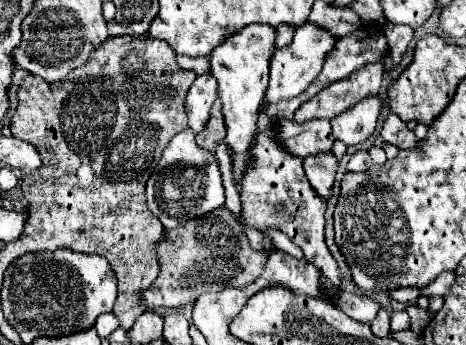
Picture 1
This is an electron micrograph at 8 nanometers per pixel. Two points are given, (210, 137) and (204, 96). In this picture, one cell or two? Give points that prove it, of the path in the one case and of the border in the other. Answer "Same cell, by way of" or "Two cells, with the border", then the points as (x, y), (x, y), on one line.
Two cells, with the border (196, 135), (199, 135), (202, 129), (205, 129), (206, 123), (209, 122), (211, 108), (219, 99)

